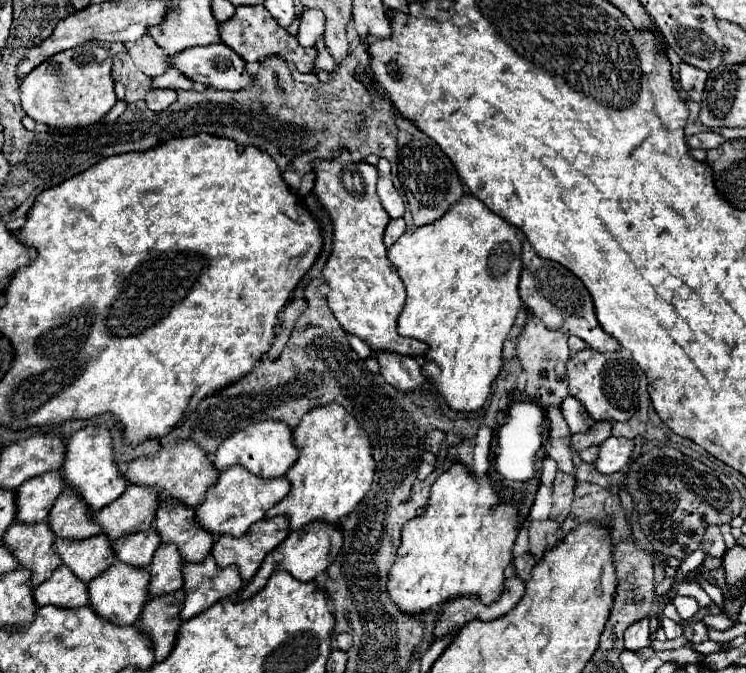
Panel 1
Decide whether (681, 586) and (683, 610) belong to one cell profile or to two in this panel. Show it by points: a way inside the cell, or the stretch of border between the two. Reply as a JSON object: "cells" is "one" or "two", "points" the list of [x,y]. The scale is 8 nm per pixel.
{"cells":"two","points":[[676,596],[689,596],[694,598],[694,600],[696,600],[696,602],[699,604],[699,608]]}

